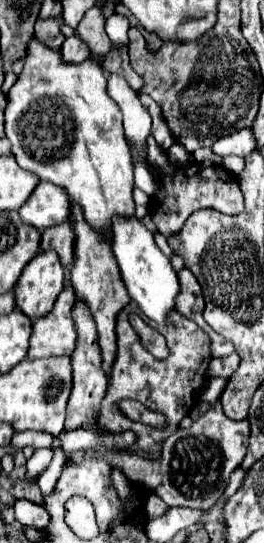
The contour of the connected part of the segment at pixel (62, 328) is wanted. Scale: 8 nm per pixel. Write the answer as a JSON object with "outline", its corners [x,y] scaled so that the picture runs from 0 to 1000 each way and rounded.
{"outline":[[[246,527],[201,564],[201,571],[163,582],[163,586],[140,586],[125,589],[125,615],[117,615],[117,626],[110,626],[110,659],[133,663],[133,659],[186,659],[186,656],[269,656],[277,652],[277,641],[284,641],[284,630],[292,630],[292,604],[284,604],[284,593],[277,593],[277,582],[269,582],[269,567],[284,564],[284,530],[277,527]]]}

